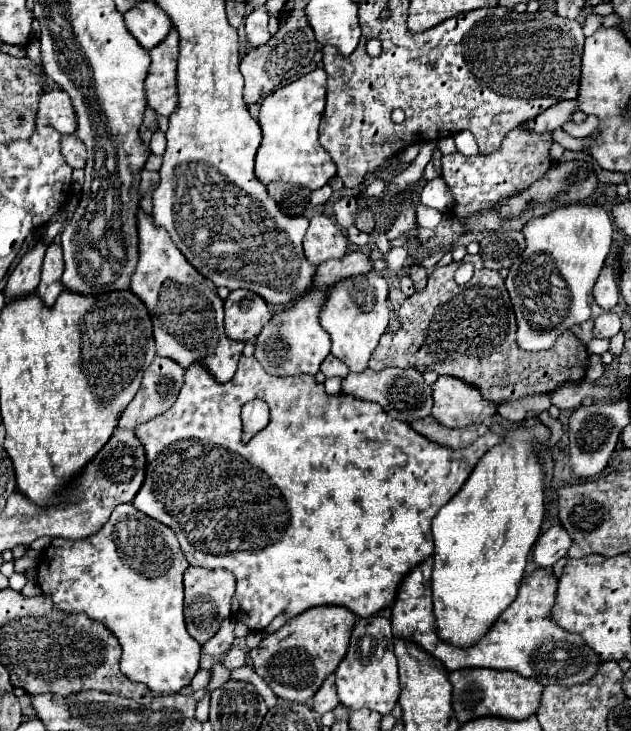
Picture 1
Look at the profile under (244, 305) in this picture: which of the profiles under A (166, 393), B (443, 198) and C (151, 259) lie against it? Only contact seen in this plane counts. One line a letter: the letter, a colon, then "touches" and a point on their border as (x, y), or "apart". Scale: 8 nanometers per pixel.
A: apart
B: apart
C: touches (224, 326)

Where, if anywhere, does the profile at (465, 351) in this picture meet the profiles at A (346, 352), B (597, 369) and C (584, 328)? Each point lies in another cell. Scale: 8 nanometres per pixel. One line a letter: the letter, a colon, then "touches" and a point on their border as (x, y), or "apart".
A: touches (374, 348)
B: touches (587, 366)
C: touches (577, 337)

